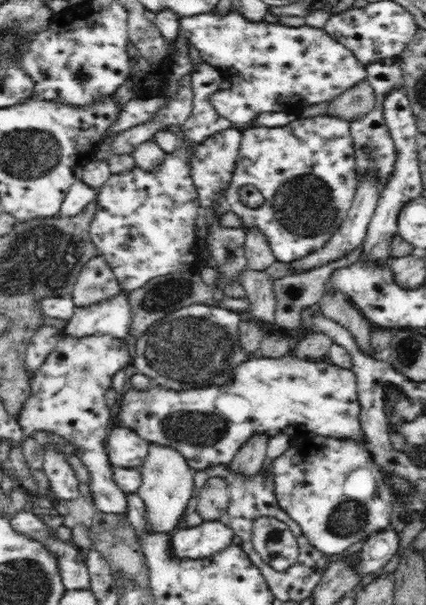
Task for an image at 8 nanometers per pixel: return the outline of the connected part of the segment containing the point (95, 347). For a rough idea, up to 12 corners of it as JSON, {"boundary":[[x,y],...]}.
{"boundary":[[62,334],[17,417],[88,468],[96,511],[126,514],[104,395],[132,339]]}

